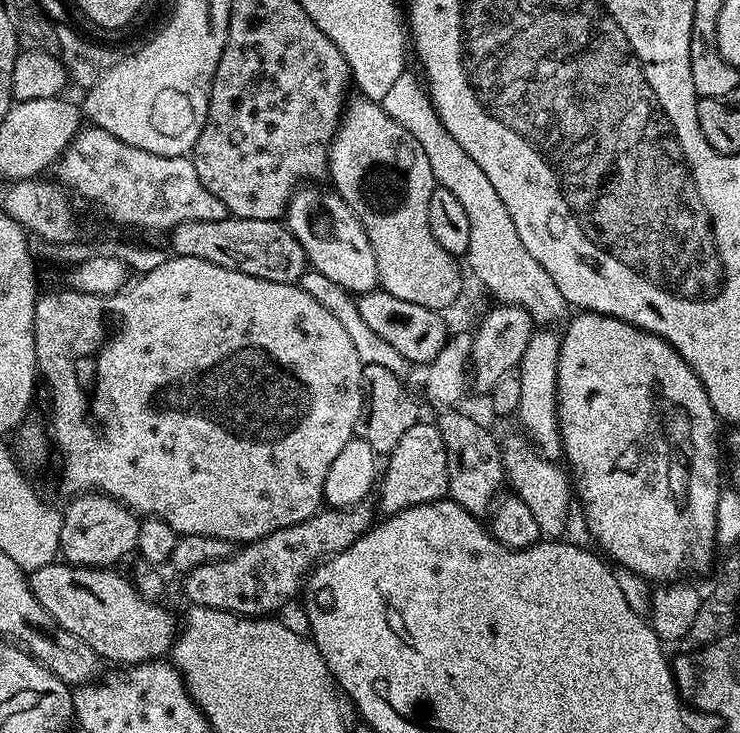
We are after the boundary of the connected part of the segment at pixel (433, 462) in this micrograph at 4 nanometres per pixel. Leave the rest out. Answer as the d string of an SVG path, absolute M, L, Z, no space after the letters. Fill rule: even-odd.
M418 422L414 426L410 426L410 430L406 430L406 434L402 434L398 446L394 446L394 450L387 457L388 469L383 469L382 483L378 488L378 496L380 492L379 507L385 508L385 513L395 514L413 508L419 504L429 504L435 500L442 500L448 496L448 450L439 427L435 423L424 424Z

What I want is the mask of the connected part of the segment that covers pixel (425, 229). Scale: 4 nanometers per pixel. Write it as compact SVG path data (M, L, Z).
M363 98L354 100L351 101L346 115L341 119L340 126L336 130L336 139L333 140L331 148L328 149L328 176L333 184L331 187L336 195L344 199L346 206L350 206L350 210L356 215L362 226L362 230L366 230L366 238L370 238L370 246L374 246L374 258L378 262L379 287L383 291L394 294L394 298L400 298L402 302L410 302L414 306L424 306L434 312L443 313L444 309L453 307L461 292L462 268L456 265L459 264L457 257L450 255L446 250L442 250L442 246L438 246L438 242L434 242L434 234L430 234L430 214L428 213L430 194L434 194L434 190L438 187L434 178L434 170L430 170L430 158L426 158L426 150L422 150L418 138L414 138L414 134L410 134L405 128L398 126L398 122L394 122L394 118L390 118L390 114L386 114L386 110L377 101Z

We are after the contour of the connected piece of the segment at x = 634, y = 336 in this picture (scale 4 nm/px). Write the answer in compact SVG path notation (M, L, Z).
M581 311L576 317L574 316L567 321L568 329L564 334L562 332L560 341L556 409L560 423L562 456L563 459L568 459L566 468L574 485L574 496L579 507L583 509L591 539L594 542L596 539L595 547L613 565L621 564L622 567L629 568L634 575L656 580L654 582L676 582L681 579L679 576L684 576L687 572L706 571L712 564L712 555L718 551L715 512L722 485L720 485L720 452L716 449L718 421L716 412L710 406L710 400L706 398L704 387L682 357L660 337L642 332L632 324L615 320L612 316L599 316L596 312Z

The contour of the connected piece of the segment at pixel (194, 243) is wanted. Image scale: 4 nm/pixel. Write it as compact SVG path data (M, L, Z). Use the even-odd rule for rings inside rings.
M225 218L213 223L192 222L173 229L172 252L198 258L226 270L241 272L274 284L296 284L310 265L300 244L283 223L275 220L237 220Z

